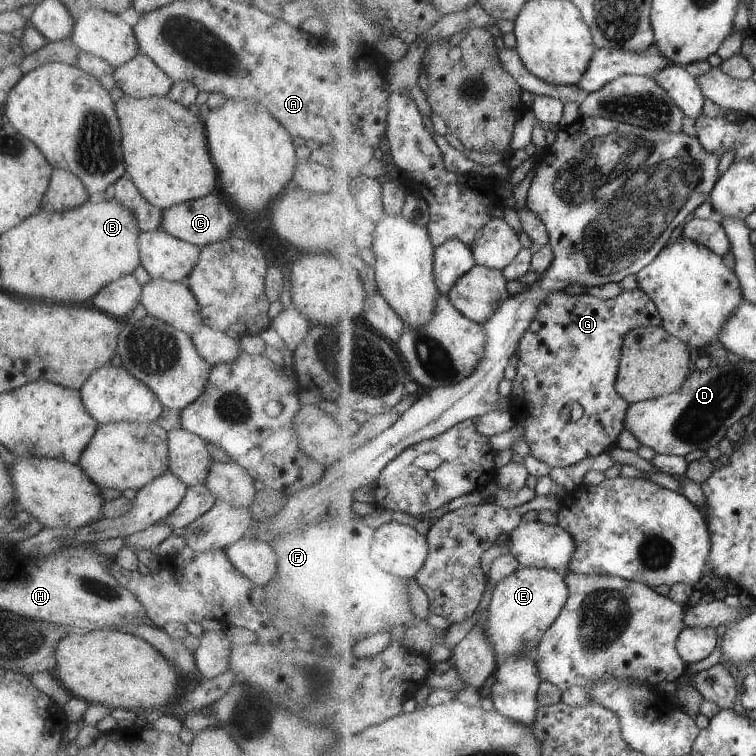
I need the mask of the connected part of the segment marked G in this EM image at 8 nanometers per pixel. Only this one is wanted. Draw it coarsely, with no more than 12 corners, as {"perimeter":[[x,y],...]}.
{"perimeter":[[639,288],[552,293],[509,396],[531,456],[617,447],[625,336],[661,327]]}

